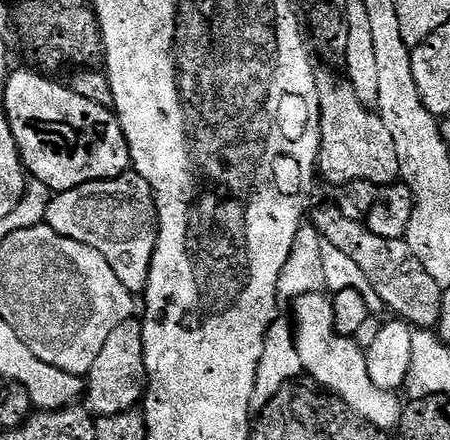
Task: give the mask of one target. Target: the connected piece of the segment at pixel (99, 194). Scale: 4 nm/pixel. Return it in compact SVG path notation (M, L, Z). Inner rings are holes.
M127 173L115 179L98 179L71 191L55 194L45 224L72 241L80 241L100 253L131 293L146 290L152 253L158 240L158 207L144 177Z

